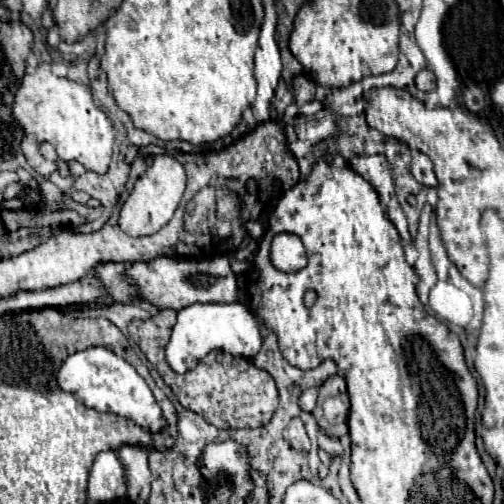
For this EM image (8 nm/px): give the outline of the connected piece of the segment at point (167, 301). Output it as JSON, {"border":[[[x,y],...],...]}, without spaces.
{"border":[[[219,255],[203,261],[185,261],[171,257],[157,257],[149,263],[133,263],[129,269],[129,277],[137,283],[139,295],[161,307],[181,311],[193,303],[241,303],[243,291],[237,285],[237,277],[231,271],[231,257]]]}

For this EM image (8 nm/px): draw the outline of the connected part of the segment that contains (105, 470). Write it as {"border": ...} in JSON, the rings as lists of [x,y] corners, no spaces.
{"border":[[[103,451],[95,457],[89,473],[89,503],[105,503],[109,499],[125,497],[125,477],[123,467],[115,451]]]}

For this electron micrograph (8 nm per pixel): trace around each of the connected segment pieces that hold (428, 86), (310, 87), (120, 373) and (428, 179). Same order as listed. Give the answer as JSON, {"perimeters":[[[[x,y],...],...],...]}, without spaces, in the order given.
{"perimeters":[[[[423,69],[423,71],[417,73],[415,83],[417,83],[417,89],[421,89],[421,91],[425,91],[425,93],[435,89],[435,77],[433,77],[433,73],[427,71],[427,69]]],[[[295,77],[293,79],[293,87],[295,87],[295,101],[297,105],[309,103],[315,99],[315,83],[309,77]]],[[[97,349],[93,353],[69,355],[57,373],[57,383],[63,391],[73,393],[79,403],[85,403],[87,407],[103,411],[103,413],[115,413],[119,417],[131,419],[141,429],[147,429],[151,433],[159,433],[161,429],[167,427],[161,407],[155,401],[145,379],[139,377],[137,371],[125,359],[117,357],[115,353]]],[[[411,151],[411,175],[421,183],[421,185],[427,185],[427,187],[435,187],[437,185],[437,179],[435,179],[435,173],[433,173],[433,163],[429,161],[427,155],[419,153],[419,151]]]]}

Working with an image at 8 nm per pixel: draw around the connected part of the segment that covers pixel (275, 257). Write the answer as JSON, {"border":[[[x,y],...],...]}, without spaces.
{"border":[[[291,233],[277,235],[271,243],[271,261],[277,269],[281,269],[285,273],[303,269],[307,265],[307,257],[305,257],[301,239]]]}

